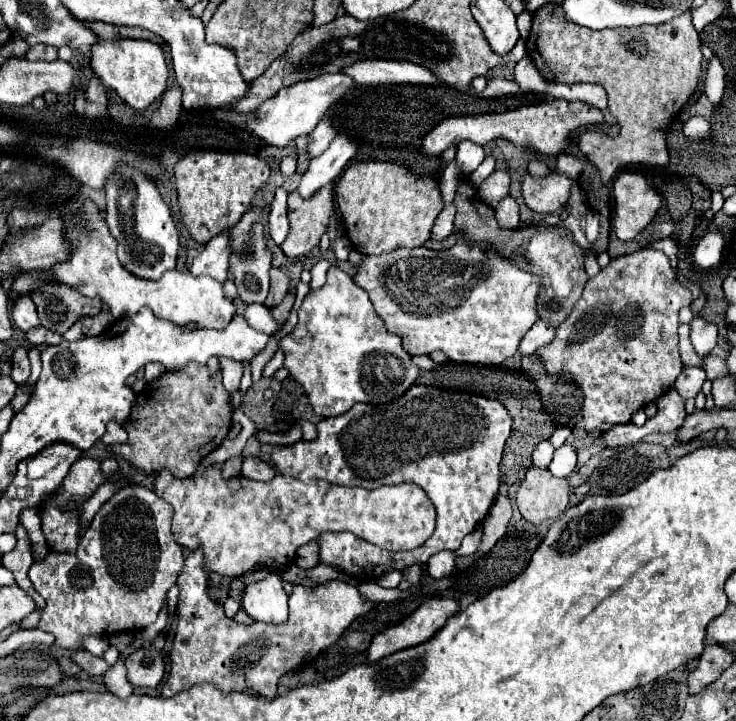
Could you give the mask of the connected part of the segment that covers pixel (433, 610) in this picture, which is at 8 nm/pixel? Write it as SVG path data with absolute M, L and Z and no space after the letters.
M444 597L426 599L412 615L408 615L398 625L374 637L368 649L368 663L428 641L434 633L440 631L440 627L446 625L450 617L458 613L460 605L454 599L444 599Z

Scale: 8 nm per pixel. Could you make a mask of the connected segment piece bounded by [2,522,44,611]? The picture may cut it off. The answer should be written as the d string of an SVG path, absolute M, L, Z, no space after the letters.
M18 523L15 531L17 537L16 547L2 557L2 565L12 572L18 587L22 591L26 591L32 599L34 599L34 609L42 609L44 607L44 599L36 593L36 589L32 587L32 581L28 579L28 569L32 565L32 549L30 549L30 537L26 533L26 529L22 527L22 523Z

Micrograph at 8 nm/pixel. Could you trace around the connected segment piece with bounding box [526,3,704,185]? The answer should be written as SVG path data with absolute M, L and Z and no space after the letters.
M548 3L534 13L532 31L526 41L526 49L534 65L538 67L540 75L548 83L598 83L608 91L608 109L616 117L620 125L620 135L614 141L614 147L602 151L604 157L600 159L600 177L604 185L610 185L614 175L622 169L620 165L668 165L668 149L666 149L666 131L674 121L672 115L680 113L692 93L698 87L700 73L702 73L702 51L700 51L700 37L692 25L690 11L674 17L672 21L660 25L644 25L636 29L602 29L602 31L588 31L588 27L580 27L570 23L562 15L562 7L556 3Z

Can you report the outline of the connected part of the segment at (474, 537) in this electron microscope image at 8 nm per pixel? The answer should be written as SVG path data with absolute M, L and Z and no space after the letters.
M475 530L463 539L461 546L454 550L456 556L469 556L476 553L483 537L483 532L478 532L482 531Z

